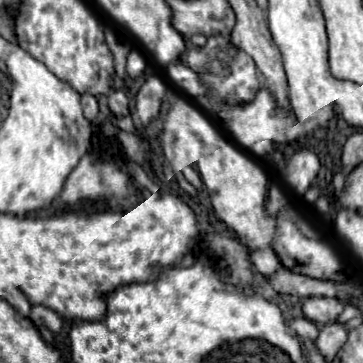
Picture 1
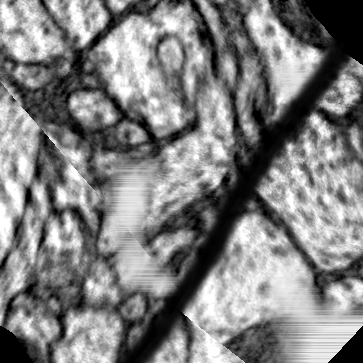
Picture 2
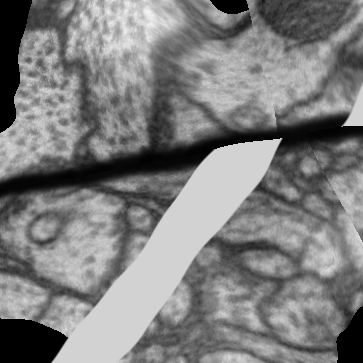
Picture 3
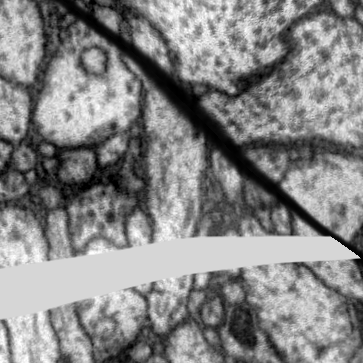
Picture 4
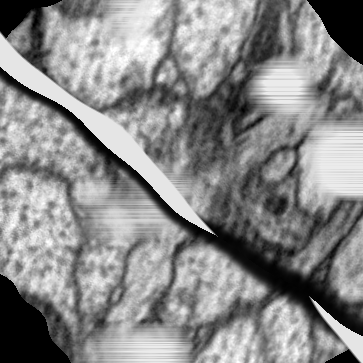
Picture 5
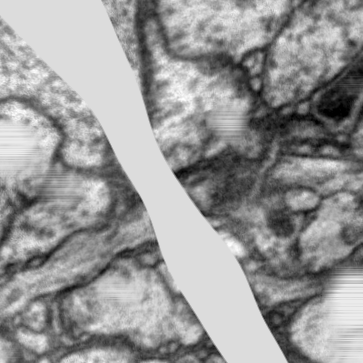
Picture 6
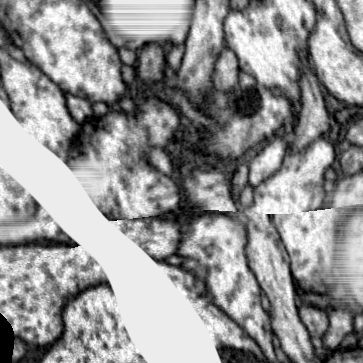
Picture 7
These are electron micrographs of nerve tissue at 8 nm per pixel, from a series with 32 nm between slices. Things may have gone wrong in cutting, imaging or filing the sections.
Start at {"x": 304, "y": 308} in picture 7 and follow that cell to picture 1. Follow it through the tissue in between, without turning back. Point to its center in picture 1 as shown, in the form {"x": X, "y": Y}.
{"x": 322, "y": 311}

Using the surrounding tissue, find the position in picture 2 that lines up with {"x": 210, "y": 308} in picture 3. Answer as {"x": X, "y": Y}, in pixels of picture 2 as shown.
{"x": 62, "y": 135}

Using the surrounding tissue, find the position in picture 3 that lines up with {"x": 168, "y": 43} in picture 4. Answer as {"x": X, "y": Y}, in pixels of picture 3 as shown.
{"x": 33, "y": 163}

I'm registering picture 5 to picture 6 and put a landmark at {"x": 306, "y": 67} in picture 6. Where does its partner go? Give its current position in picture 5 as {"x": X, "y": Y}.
{"x": 223, "y": 29}

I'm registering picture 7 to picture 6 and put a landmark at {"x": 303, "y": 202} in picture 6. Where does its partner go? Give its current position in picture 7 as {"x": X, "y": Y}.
{"x": 230, "y": 69}

